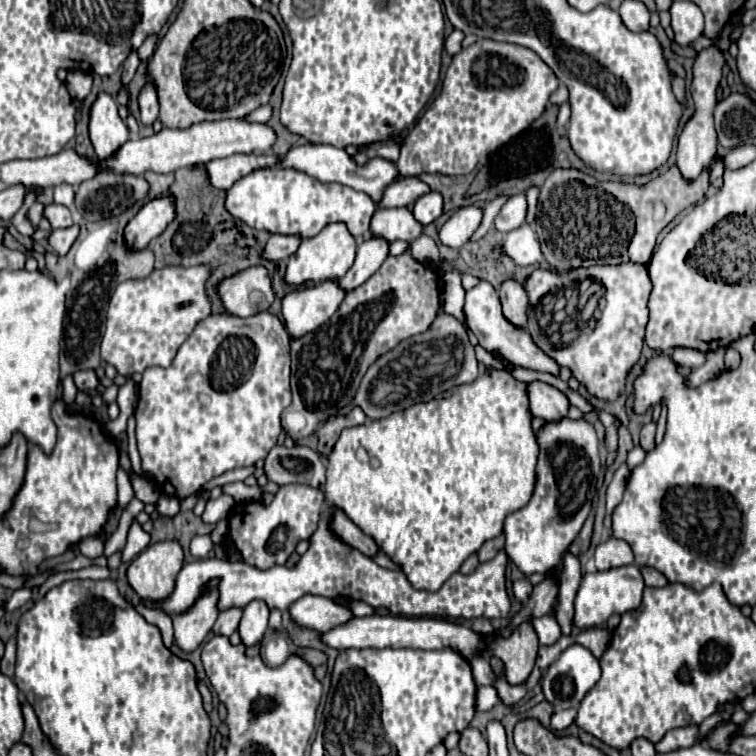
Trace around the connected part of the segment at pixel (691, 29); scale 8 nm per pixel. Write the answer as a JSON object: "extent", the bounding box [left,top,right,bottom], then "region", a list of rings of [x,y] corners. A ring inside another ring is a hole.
{"extent":[670,1,704,47],"region":[[[674,1],[670,7],[674,41],[682,47],[692,45],[704,33],[704,15],[692,1]]]}

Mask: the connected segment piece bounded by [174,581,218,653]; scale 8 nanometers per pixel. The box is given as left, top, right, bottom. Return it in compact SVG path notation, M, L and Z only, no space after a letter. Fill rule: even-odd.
M210 581L206 593L194 603L194 607L174 617L174 643L184 653L196 651L200 643L206 639L206 635L210 633L218 617L216 601L218 601L216 581Z

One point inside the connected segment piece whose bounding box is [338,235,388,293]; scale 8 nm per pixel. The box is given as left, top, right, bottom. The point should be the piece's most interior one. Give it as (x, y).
(371, 254)

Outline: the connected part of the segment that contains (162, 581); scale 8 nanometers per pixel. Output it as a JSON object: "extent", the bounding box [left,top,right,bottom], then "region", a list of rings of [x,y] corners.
{"extent":[128,549,182,601],"region":[[[156,549],[156,555],[138,555],[128,563],[128,585],[142,599],[162,601],[172,593],[182,563],[182,549]]]}

